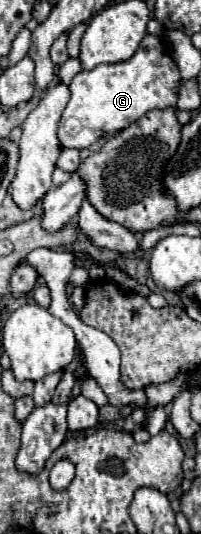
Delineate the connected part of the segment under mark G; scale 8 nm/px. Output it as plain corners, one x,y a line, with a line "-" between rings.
146,35
134,57
124,63
98,65
92,71
80,71
70,83
70,101
58,125
62,147
90,147
100,137
126,129
150,109
176,107
178,83
178,69
168,55
166,41
158,35

